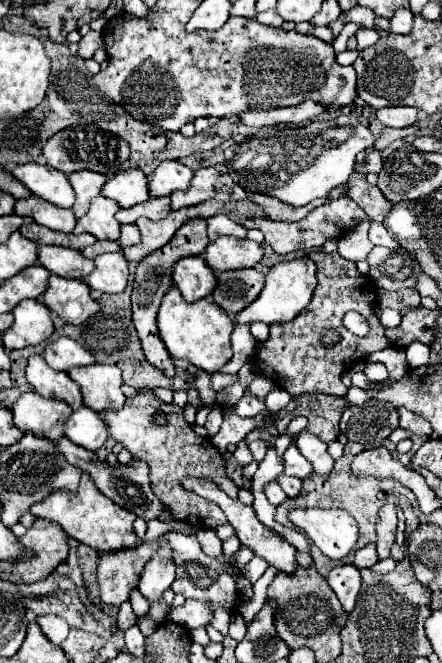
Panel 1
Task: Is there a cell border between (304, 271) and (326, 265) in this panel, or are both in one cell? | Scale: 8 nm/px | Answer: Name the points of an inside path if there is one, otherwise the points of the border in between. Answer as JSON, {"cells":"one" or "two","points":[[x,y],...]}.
{"cells":"two","points":[[270,326],[275,323],[292,321],[311,302],[318,280],[316,276],[317,266],[309,256]]}

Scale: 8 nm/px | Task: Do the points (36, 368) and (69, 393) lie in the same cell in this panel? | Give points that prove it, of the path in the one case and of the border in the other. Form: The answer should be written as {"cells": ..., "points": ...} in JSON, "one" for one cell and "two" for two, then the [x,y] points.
{"cells":"one","points":[[49,383]]}

